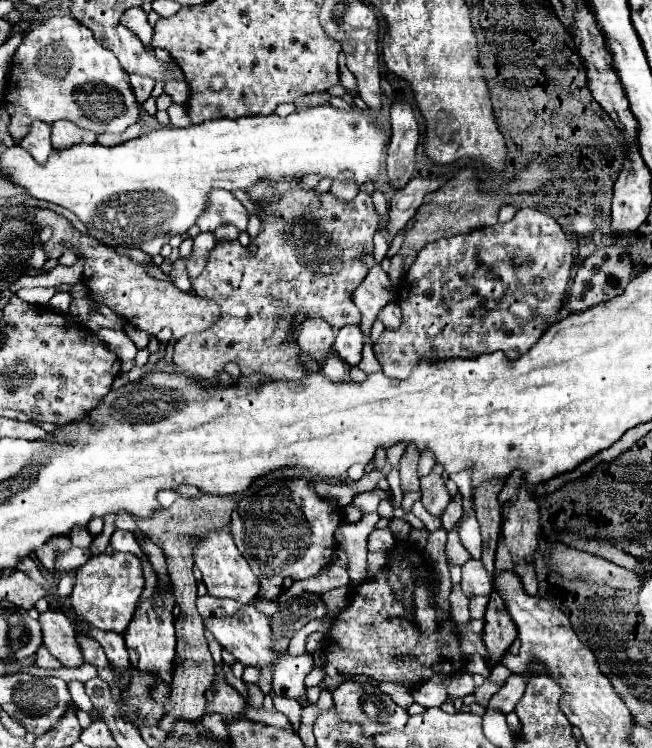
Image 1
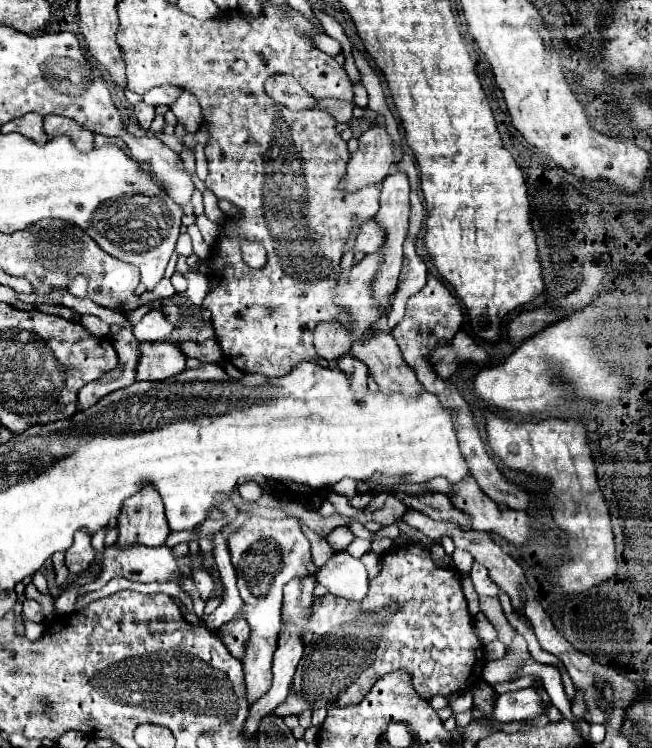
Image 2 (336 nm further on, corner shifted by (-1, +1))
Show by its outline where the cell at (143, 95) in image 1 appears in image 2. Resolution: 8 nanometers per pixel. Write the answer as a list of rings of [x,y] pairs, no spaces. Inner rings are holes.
[[[139,102],[139,104],[135,106],[135,118],[137,118],[137,122],[139,122],[143,128],[149,128],[151,122],[153,122],[153,118],[155,118],[155,108],[149,106],[149,104],[145,104],[145,102]]]

